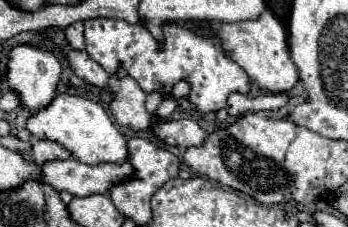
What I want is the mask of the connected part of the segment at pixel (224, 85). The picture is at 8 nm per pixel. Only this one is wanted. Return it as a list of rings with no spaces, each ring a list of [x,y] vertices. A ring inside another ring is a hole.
[[[106,17],[88,19],[84,23],[86,51],[88,57],[104,67],[108,75],[116,75],[118,69],[126,69],[126,73],[138,81],[144,93],[160,91],[170,95],[178,81],[190,83],[190,93],[186,99],[200,113],[216,113],[226,109],[226,99],[230,93],[250,93],[250,77],[232,57],[226,55],[220,39],[212,35],[206,25],[200,25],[198,29],[186,29],[180,23],[166,23],[162,31],[164,41],[158,43],[152,35],[142,35],[140,25],[130,25]]]

